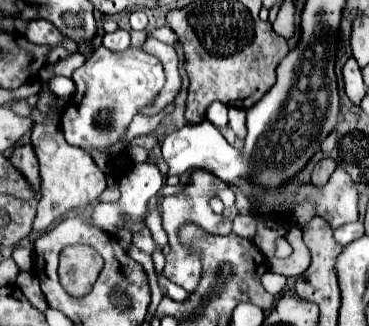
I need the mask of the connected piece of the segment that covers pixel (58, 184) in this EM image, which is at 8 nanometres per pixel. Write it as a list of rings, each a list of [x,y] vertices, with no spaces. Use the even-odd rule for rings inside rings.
[[[41,83],[37,107],[47,117],[47,121],[35,123],[31,129],[31,145],[39,159],[41,179],[43,179],[41,199],[37,205],[37,217],[35,217],[33,229],[45,231],[47,227],[51,227],[53,219],[59,219],[61,215],[65,215],[65,211],[93,203],[101,195],[101,191],[107,187],[107,179],[105,179],[105,173],[101,173],[99,167],[93,163],[87,151],[65,143],[65,137],[61,135],[61,130],[57,127],[57,119],[60,115],[59,111],[55,109],[55,95],[51,93],[49,83]]]

